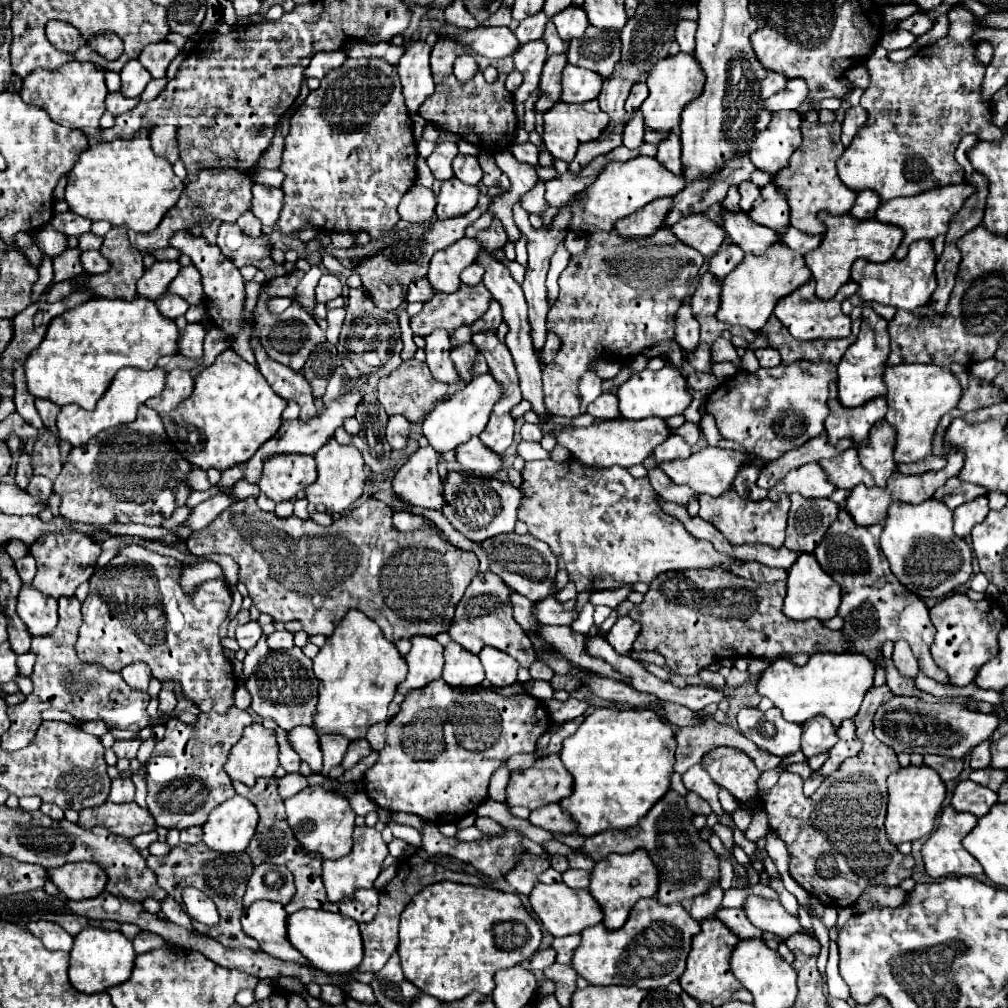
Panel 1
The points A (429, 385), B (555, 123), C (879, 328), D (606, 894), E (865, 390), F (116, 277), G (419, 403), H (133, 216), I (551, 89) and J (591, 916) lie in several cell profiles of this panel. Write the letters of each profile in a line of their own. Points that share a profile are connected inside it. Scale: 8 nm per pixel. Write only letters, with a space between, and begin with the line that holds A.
A G
B
C E
D
F
H
I
J

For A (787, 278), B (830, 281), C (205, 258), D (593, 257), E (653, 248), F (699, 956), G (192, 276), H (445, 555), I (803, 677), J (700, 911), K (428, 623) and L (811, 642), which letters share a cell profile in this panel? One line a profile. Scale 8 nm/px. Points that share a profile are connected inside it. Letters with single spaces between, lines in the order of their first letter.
A
B
C
D E
F
G
H K
I
J
L

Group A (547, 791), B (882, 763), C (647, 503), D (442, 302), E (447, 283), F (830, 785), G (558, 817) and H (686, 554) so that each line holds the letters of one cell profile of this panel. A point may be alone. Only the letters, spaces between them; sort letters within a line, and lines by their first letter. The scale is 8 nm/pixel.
A
B F
C H
D
E
G

